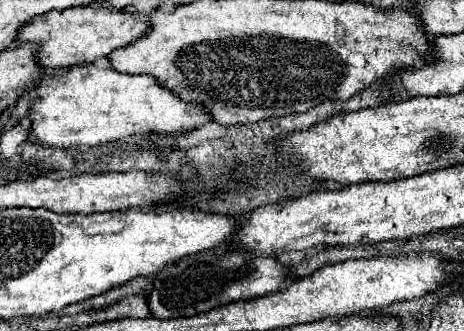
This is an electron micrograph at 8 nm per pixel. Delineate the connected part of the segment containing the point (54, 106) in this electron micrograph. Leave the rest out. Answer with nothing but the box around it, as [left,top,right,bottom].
[24,64,212,148]

